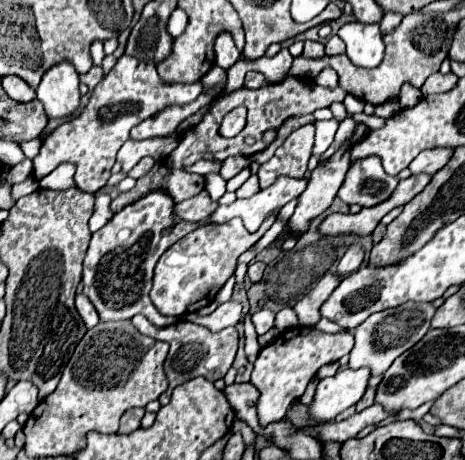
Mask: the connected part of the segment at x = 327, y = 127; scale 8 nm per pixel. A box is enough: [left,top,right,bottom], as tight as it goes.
[312,118,338,156]

